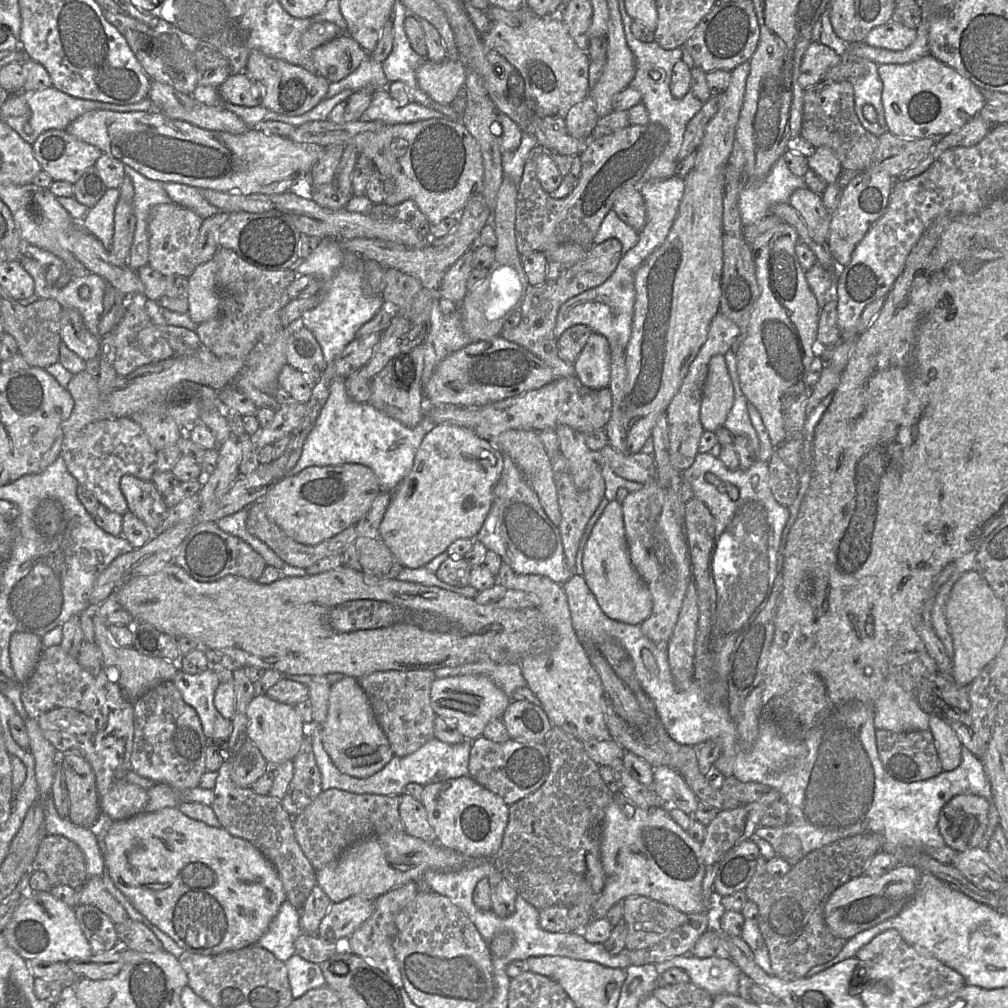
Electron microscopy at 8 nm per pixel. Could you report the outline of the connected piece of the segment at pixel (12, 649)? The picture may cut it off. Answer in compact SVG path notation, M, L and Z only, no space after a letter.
M15 632L9 643L9 656L15 680L21 684L32 674L42 652L41 637L26 632Z

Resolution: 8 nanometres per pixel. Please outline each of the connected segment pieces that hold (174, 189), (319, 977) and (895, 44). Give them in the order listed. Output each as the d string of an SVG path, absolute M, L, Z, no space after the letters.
M171 182L165 183L164 189L172 202L194 211L202 219L207 219L220 212L220 210L211 205L202 195L201 191L195 187Z
M295 954L285 962L285 965L294 1000L302 997L309 990L326 985L319 964L309 962Z
M890 20L869 31L864 42L872 47L893 51L906 49L916 39L916 29L910 29L900 23Z

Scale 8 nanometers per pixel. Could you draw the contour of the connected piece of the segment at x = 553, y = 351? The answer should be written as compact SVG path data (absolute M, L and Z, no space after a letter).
M615 238L592 245L588 248L584 259L567 267L557 279L546 280L539 286L529 287L519 308L520 323L512 329L503 329L499 335L528 349L543 360L551 367L556 378L575 376L573 364L564 361L559 356L557 339L554 335L557 313L561 305L570 298L602 284L615 270L622 256L622 244Z

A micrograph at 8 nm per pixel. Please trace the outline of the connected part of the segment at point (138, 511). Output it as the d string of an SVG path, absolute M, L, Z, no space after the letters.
M124 475L120 479L120 489L127 502L128 511L153 533L159 531L169 508L155 485L151 481Z

